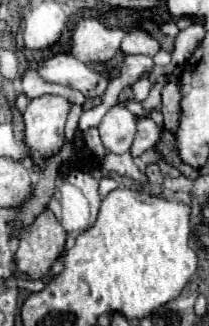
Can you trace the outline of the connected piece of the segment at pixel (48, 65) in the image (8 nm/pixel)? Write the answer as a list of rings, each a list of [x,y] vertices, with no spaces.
[[[55,54],[39,66],[41,78],[83,92],[87,98],[101,98],[107,92],[109,78],[103,72],[83,64],[69,54]]]

